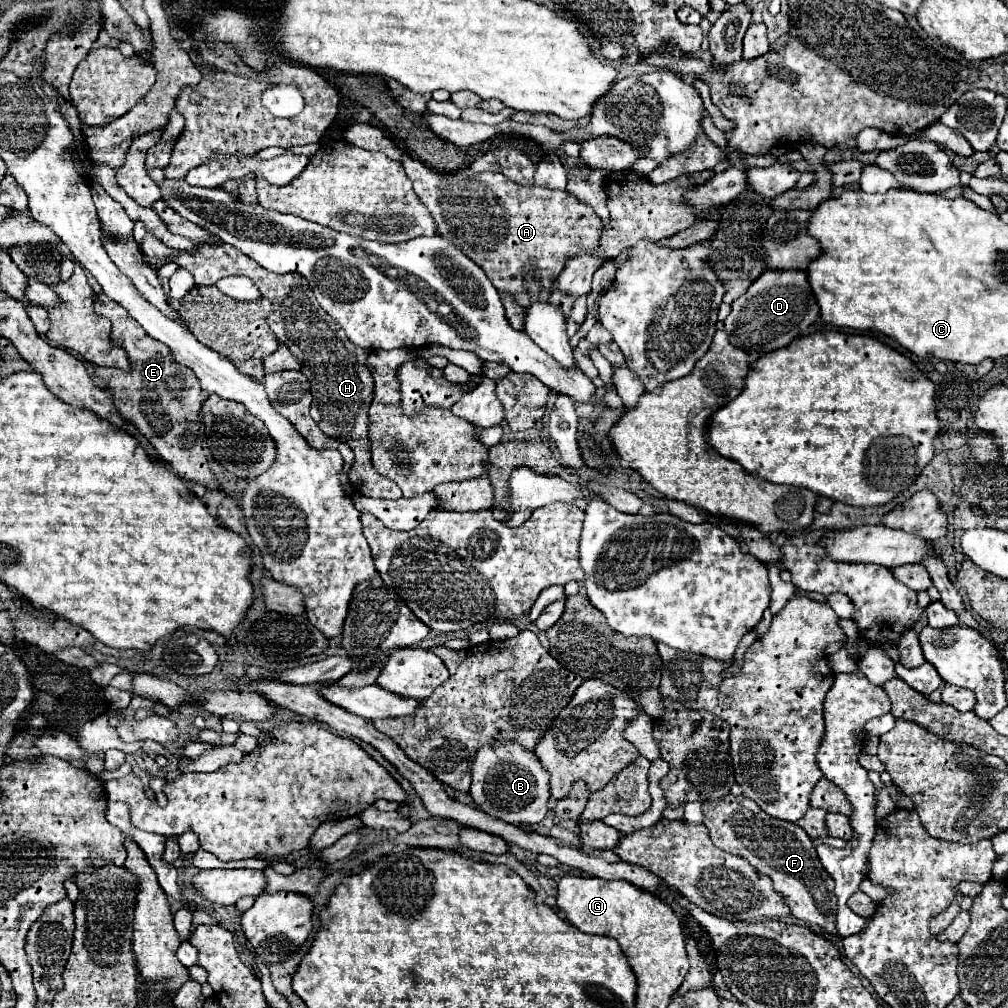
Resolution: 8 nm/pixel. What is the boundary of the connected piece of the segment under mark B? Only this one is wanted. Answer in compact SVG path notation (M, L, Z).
M509 741L481 747L475 755L471 777L473 781L469 793L473 803L487 815L503 819L511 825L533 825L545 817L549 801L549 775L545 775L545 769L535 753L527 751L519 743Z

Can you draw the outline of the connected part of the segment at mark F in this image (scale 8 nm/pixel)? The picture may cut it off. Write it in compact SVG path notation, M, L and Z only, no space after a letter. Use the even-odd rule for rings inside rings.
M727 795L725 799L703 805L705 827L709 829L715 847L745 857L759 873L769 875L775 891L785 897L795 919L837 935L837 897L833 895L833 879L829 879L827 871L821 867L813 841L797 823L773 819L753 799L743 795Z

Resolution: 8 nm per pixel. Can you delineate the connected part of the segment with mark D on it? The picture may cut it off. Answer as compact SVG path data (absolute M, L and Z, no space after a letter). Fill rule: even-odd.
M765 271L761 273L735 303L731 305L729 317L723 321L729 341L753 357L767 355L775 349L787 347L797 339L815 319L819 307L807 281L805 271Z

